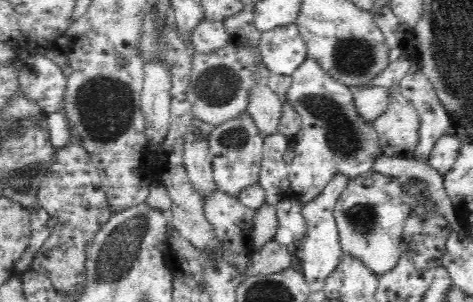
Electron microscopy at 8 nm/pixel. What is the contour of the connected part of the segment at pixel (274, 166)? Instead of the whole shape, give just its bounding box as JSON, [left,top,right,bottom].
[258,133,294,207]

